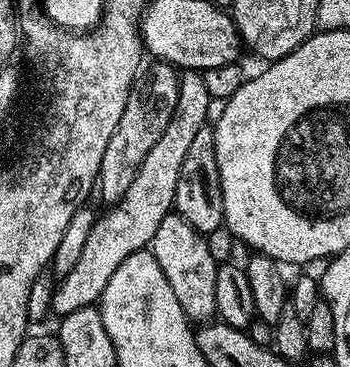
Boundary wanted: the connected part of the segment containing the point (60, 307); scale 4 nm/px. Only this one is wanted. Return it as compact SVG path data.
M191 69L180 78L180 96L168 127L153 149L149 150L139 171L133 177L132 184L126 189L118 203L108 206L104 215L95 220L93 229L85 241L85 249L77 261L77 265L53 295L53 311L62 317L82 307L98 304L103 297L105 285L109 285L109 277L117 273L117 265L125 261L134 251L142 251L150 244L153 233L157 233L157 225L166 215L172 214L177 193L177 177L181 177L181 161L185 161L185 153L193 142L193 137L208 126L207 114L213 107L209 97L209 89L205 89L205 81L200 72Z

